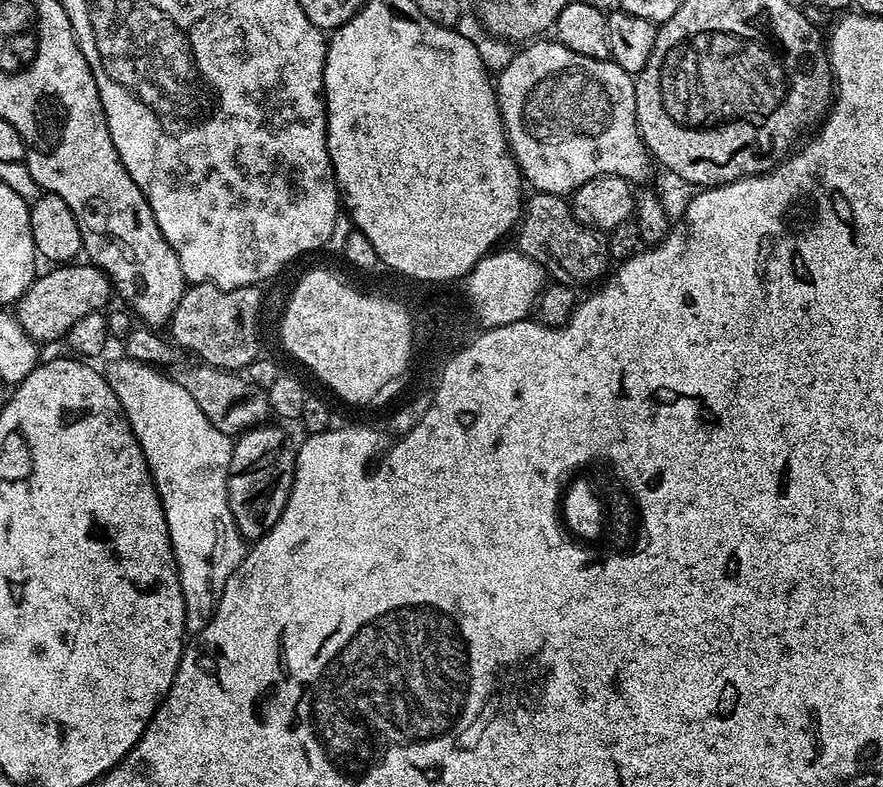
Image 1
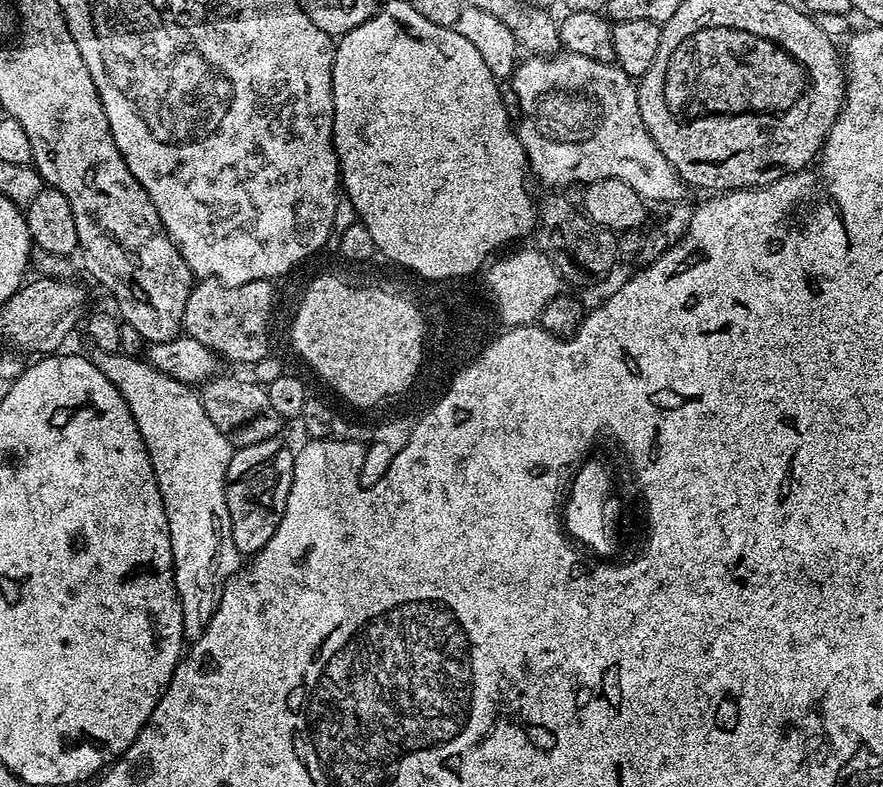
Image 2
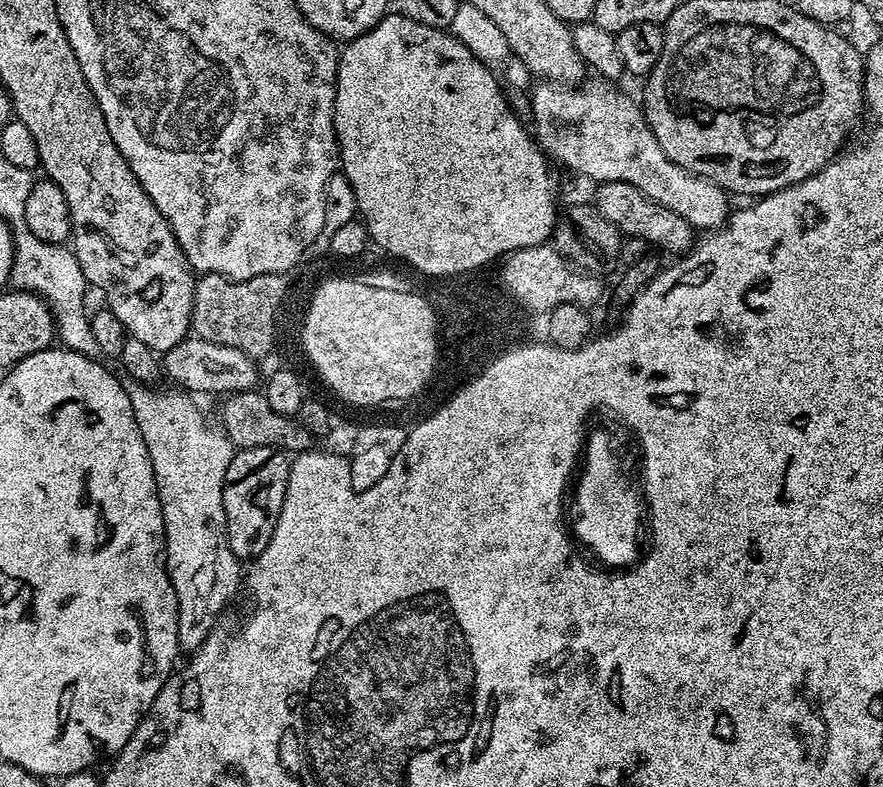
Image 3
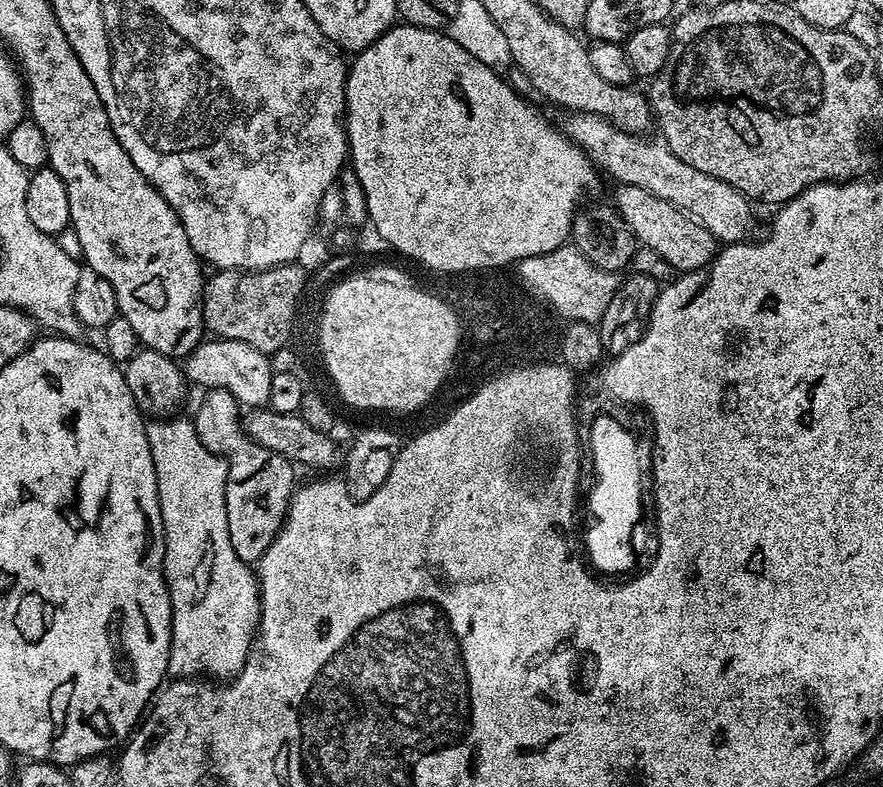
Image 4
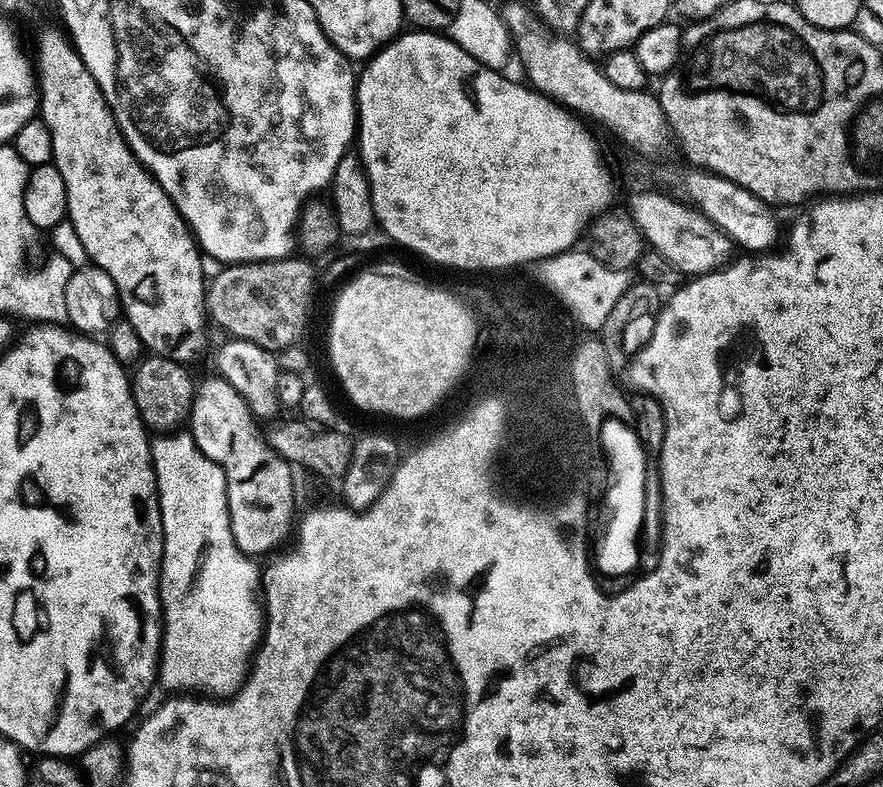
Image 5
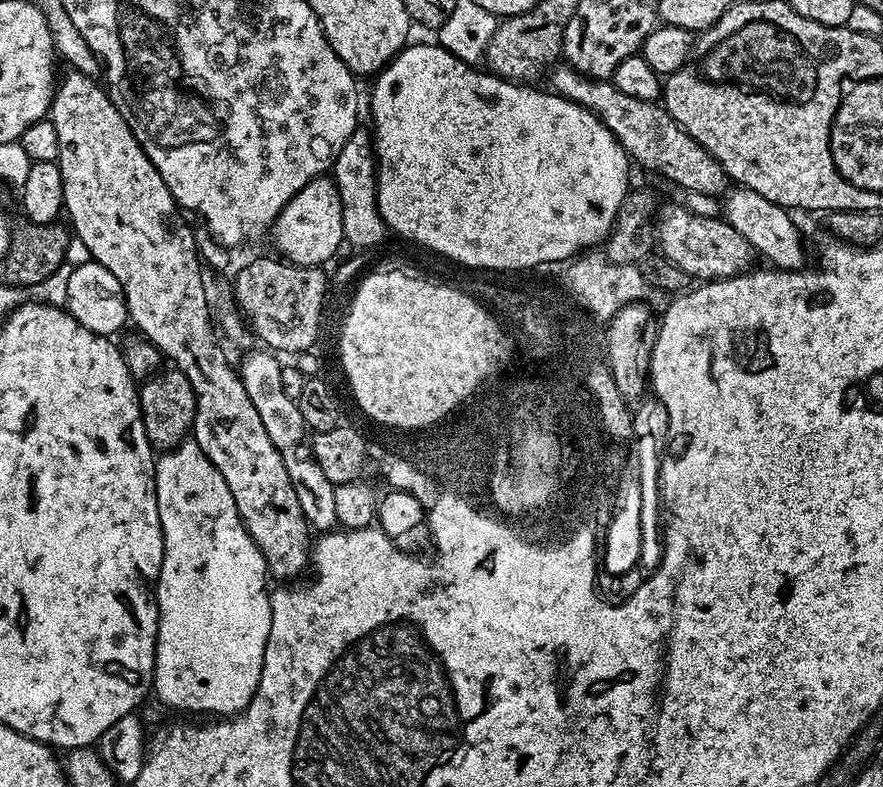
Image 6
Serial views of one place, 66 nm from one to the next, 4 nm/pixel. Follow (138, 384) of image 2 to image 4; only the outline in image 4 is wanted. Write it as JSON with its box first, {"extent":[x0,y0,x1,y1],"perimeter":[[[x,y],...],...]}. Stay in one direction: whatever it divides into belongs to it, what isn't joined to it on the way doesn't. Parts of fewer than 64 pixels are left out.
{"extent":[147,418,260,682],"perimeter":[[[160,418],[147,425],[164,523],[164,580],[168,583],[168,597],[172,603],[167,675],[172,678],[217,676],[220,679],[217,681],[228,682],[244,669],[248,651],[256,638],[260,622],[260,589],[253,569],[251,572],[247,568],[249,565],[238,558],[230,542],[224,497],[228,462],[202,446],[191,419],[176,419]]]}

